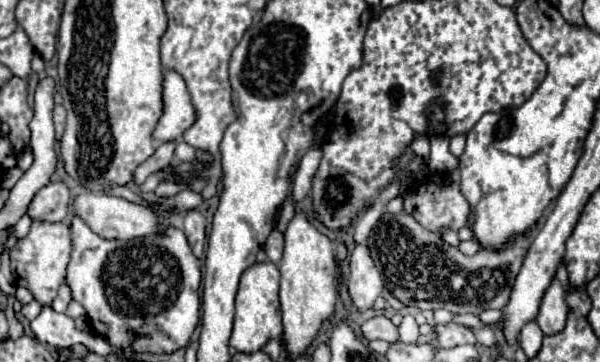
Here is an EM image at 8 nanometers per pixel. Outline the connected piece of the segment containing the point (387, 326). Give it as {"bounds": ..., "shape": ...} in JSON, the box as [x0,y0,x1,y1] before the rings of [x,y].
{"bounds":[360,316,398,342],"shape":[[[376,316],[376,318],[366,320],[360,326],[360,334],[366,340],[376,340],[376,338],[386,340],[386,342],[398,340],[398,328],[386,316]]]}

